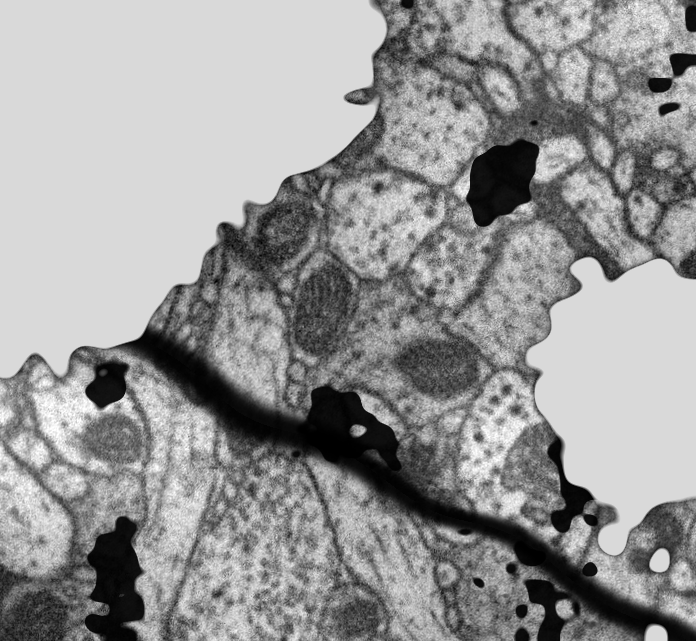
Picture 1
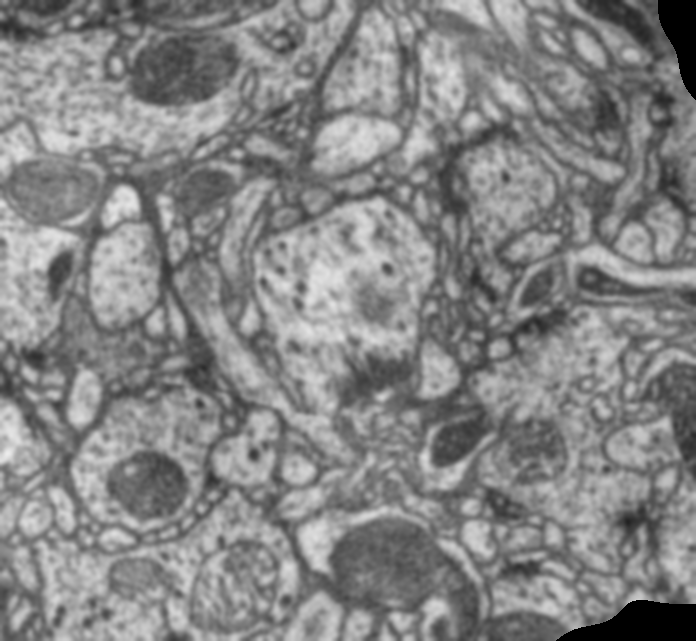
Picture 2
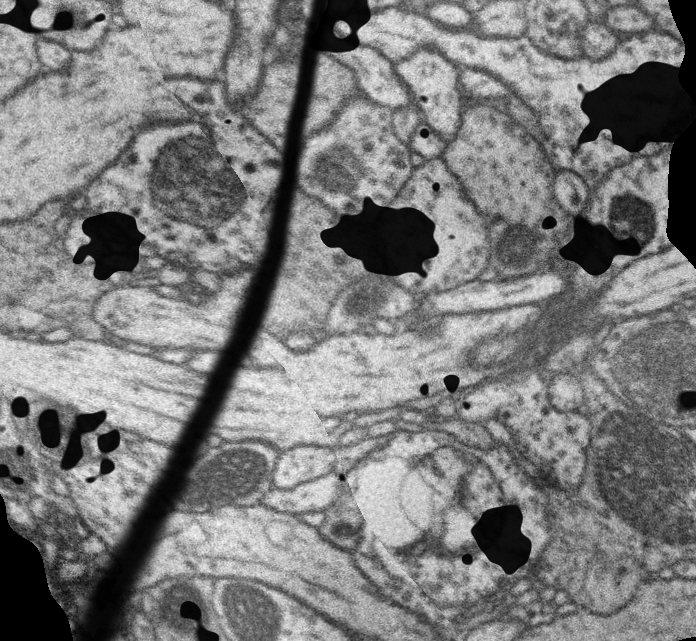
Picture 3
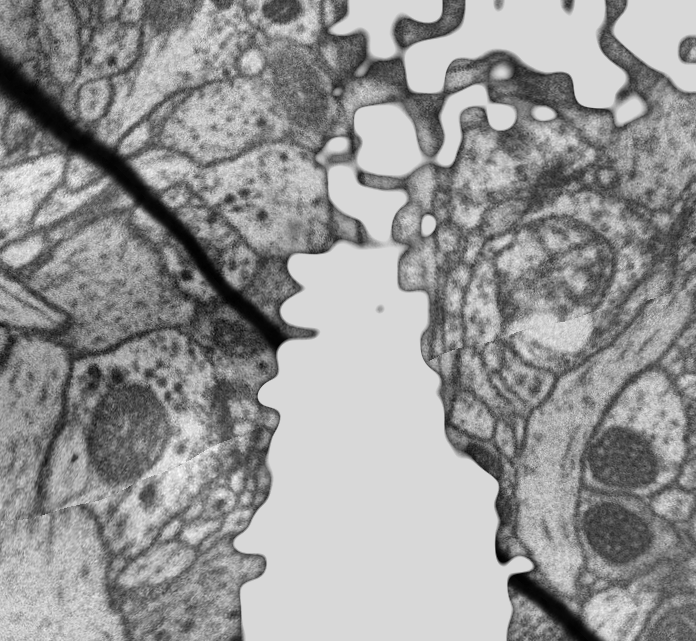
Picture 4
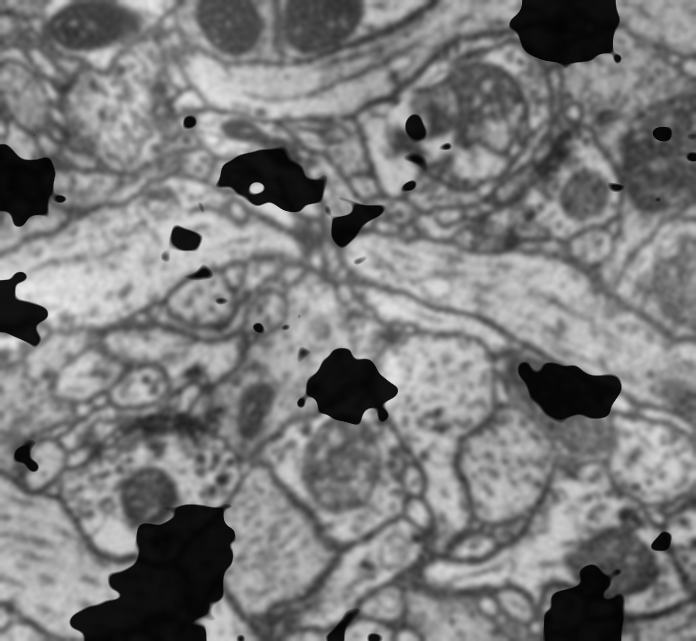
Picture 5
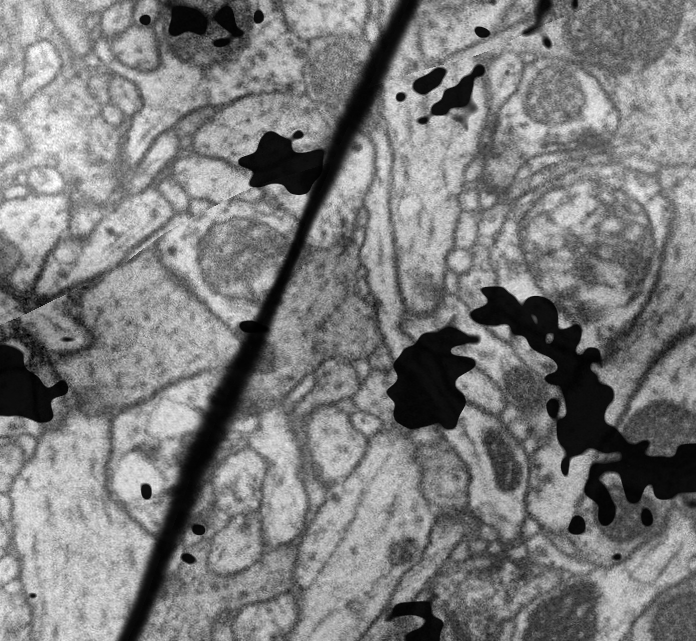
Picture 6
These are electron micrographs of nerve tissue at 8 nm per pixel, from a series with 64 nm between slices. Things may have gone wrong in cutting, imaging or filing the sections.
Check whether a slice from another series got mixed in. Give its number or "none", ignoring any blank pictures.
2

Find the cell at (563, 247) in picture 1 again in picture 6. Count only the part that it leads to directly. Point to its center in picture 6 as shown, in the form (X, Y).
(148, 326)

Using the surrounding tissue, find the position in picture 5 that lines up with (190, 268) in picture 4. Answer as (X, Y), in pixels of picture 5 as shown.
(306, 472)

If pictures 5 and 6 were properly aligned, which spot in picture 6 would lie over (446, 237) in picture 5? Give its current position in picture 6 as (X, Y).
(463, 220)

